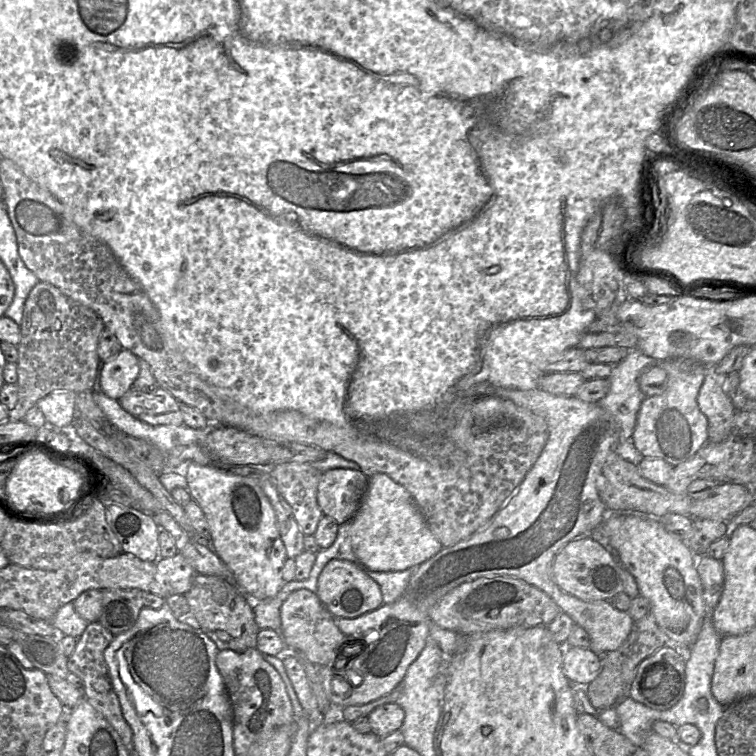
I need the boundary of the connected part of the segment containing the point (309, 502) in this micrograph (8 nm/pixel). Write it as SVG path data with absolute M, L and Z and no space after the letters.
M282 463L269 469L278 492L291 507L301 531L305 536L313 536L324 515L317 502L317 489L322 472L309 463Z

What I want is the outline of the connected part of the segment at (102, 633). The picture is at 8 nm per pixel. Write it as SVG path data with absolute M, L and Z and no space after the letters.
M99 622L89 623L83 634L78 638L77 645L68 658L68 670L78 676L83 682L84 698L104 717L121 738L124 746L132 751L133 734L130 726L124 719L112 684L110 682L108 668L104 660L104 651L113 641L114 636Z

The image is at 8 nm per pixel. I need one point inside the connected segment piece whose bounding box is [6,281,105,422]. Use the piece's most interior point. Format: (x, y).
(59, 340)

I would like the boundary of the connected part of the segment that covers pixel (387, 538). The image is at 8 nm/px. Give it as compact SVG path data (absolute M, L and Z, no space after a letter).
M386 474L367 477L365 493L350 521L350 541L361 563L377 572L418 567L443 548L409 492Z

